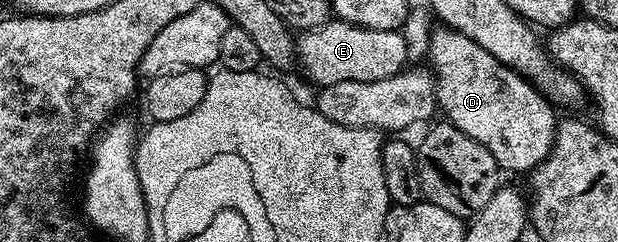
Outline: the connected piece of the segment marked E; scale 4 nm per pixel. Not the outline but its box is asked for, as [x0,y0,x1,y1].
[294,19,409,87]

